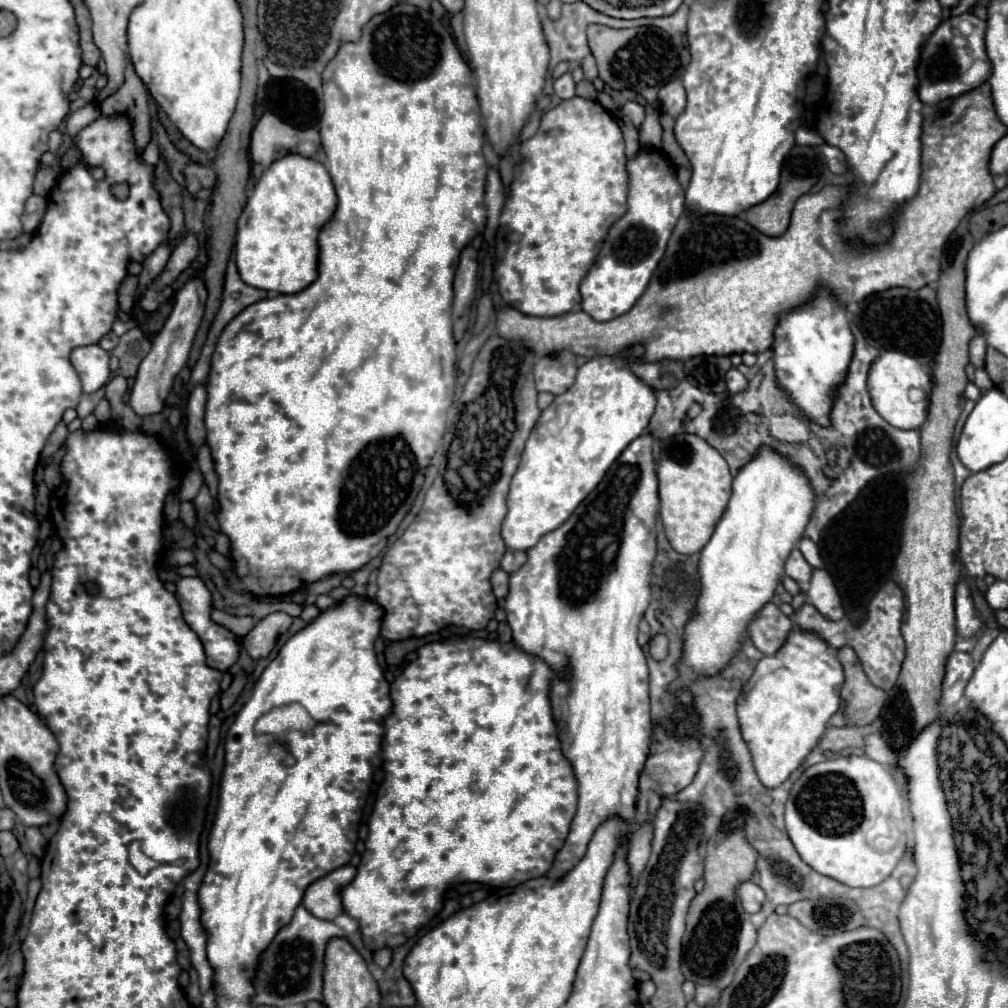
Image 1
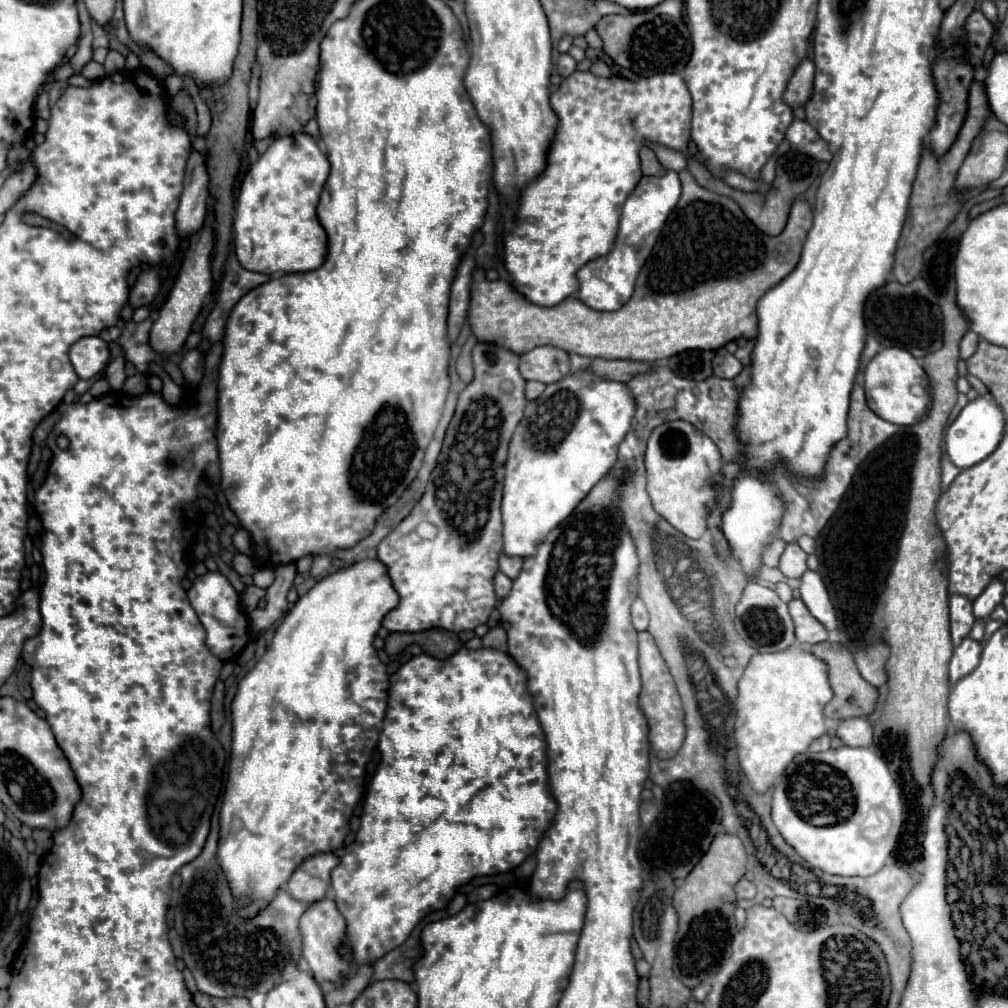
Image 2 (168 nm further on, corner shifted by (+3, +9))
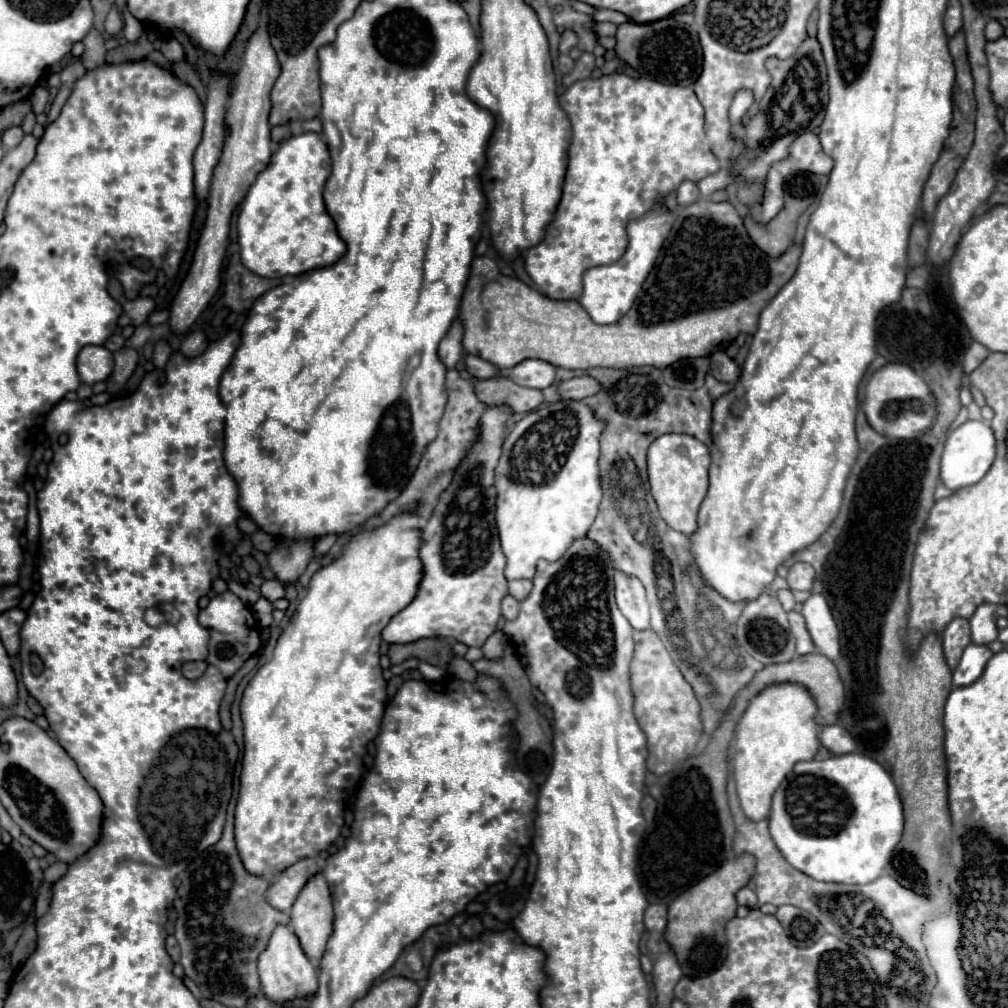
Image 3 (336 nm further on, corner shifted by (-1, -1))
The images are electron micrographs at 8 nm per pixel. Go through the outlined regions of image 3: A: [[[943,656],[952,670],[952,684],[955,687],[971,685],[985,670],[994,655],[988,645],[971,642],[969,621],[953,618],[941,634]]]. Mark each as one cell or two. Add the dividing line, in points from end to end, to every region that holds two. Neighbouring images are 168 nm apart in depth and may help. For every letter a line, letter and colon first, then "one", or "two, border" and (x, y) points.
A: two, border (972, 642), (962, 651), (962, 655), (953, 670)

